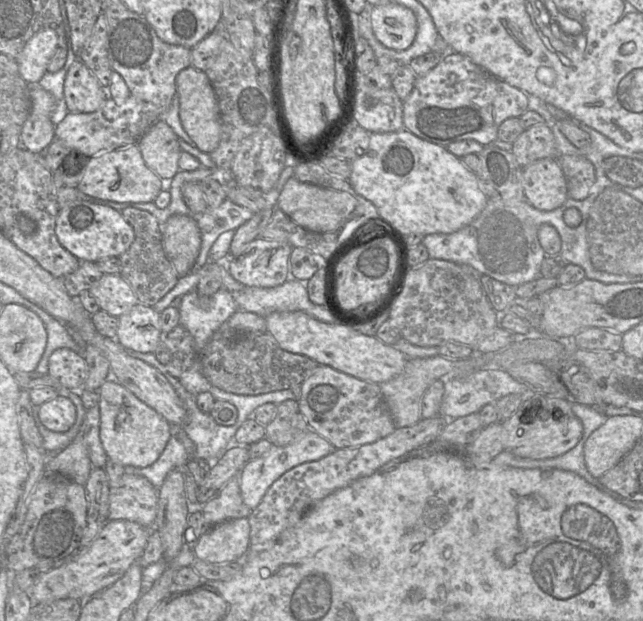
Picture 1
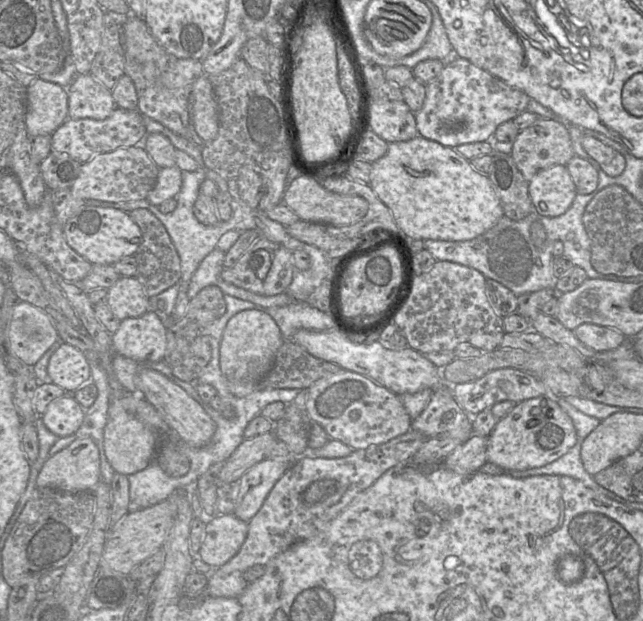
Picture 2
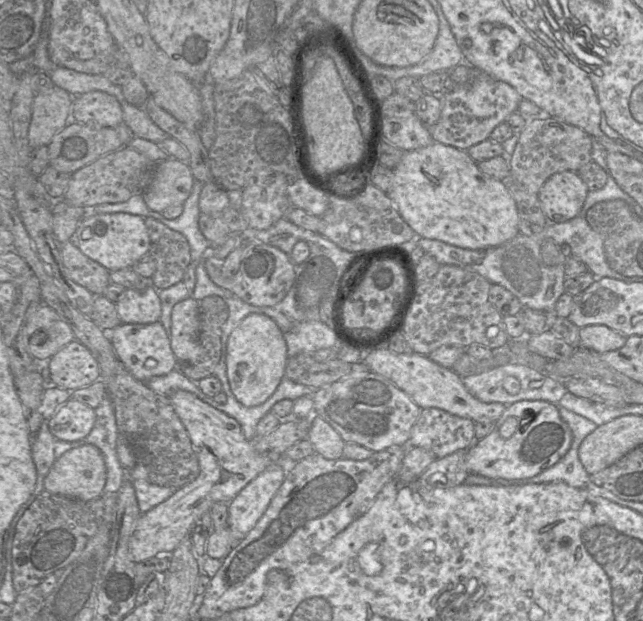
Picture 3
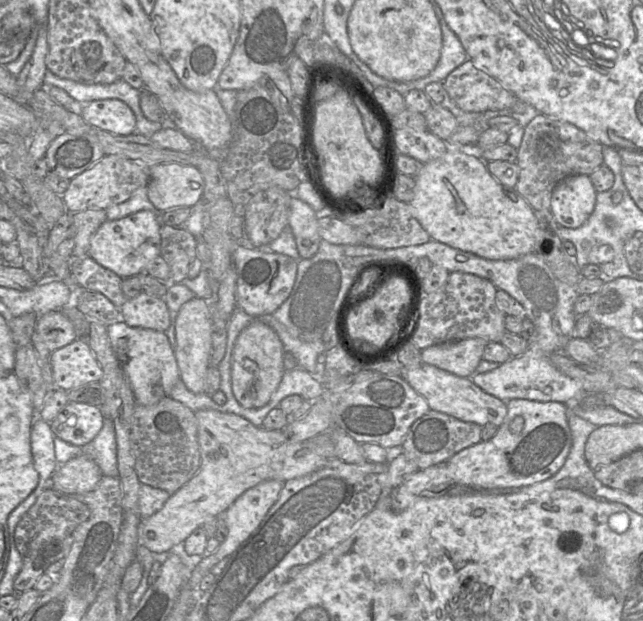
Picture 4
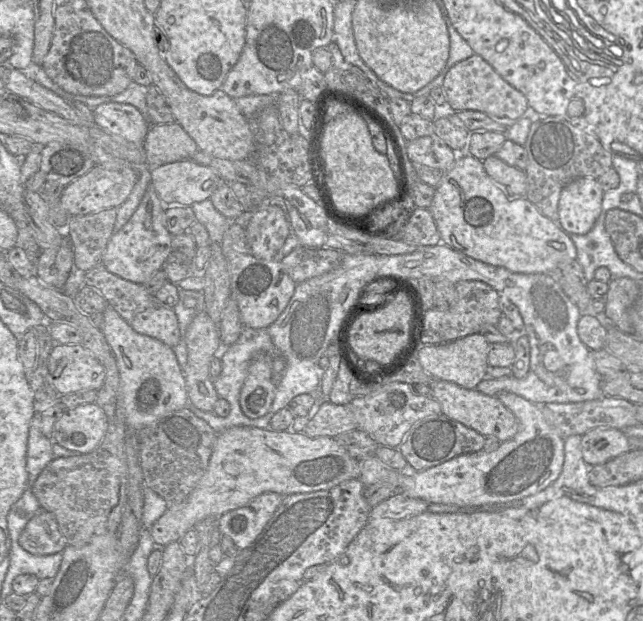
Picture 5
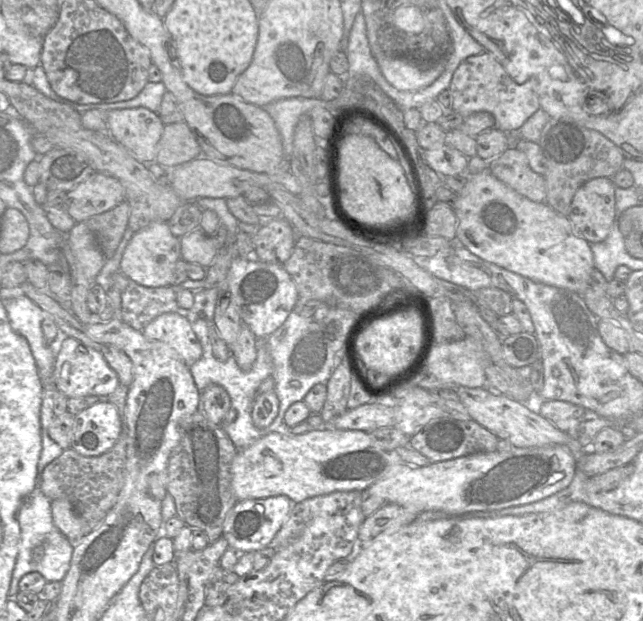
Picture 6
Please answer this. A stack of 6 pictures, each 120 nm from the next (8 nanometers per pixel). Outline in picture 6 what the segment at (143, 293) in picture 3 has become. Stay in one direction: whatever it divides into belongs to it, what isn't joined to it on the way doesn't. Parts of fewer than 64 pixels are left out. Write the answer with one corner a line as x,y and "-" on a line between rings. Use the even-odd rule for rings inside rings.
179,313
159,315
142,332
148,339
160,341
174,349
188,366
194,364
203,354
190,322

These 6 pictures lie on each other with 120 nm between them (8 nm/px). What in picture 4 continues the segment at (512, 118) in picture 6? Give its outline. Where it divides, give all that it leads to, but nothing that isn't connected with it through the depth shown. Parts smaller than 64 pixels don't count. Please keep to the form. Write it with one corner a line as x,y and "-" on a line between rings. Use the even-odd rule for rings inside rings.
471,60
453,70
443,84
449,98
467,112
510,111
519,100

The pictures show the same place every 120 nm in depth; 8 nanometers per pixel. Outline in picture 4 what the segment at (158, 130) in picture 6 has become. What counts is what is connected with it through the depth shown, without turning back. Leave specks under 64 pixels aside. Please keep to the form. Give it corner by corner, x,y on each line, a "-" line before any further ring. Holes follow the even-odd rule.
115,98
94,100
78,109
82,118
93,126
117,135
135,132
136,118
130,107

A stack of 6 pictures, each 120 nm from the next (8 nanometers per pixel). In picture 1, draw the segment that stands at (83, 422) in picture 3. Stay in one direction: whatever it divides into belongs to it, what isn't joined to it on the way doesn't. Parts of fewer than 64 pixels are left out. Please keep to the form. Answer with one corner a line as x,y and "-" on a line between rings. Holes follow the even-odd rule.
67,393
56,397
36,408
36,416
45,428
57,433
68,431
76,420
76,408

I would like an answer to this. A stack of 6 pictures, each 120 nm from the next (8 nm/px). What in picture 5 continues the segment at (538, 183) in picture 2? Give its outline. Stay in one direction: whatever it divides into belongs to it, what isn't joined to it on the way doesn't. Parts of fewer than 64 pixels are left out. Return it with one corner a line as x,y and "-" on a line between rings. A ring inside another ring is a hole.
578,178
561,191
558,212
560,227
568,234
587,234
602,210
604,190
596,179

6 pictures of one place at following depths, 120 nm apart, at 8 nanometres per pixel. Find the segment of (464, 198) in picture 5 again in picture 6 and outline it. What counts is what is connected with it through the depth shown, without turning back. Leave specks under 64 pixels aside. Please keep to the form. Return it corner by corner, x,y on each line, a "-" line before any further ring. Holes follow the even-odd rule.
484,170
477,174
468,174
467,183
463,190
459,193
457,200
452,204
452,206
458,220
456,239
474,255
480,257
485,261
496,264
504,269
520,274
535,282
540,282
557,288
566,289
577,294
582,294
588,288
591,274
593,270
596,269
590,243
575,232
573,225
567,216
563,216
557,213
545,202
537,203
529,200
528,198
514,191
506,184
499,181
496,177
492,175
489,170

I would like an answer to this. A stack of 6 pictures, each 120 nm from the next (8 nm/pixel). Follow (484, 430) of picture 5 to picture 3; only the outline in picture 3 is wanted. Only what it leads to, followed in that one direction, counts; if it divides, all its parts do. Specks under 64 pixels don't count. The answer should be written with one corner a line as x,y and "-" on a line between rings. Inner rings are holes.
387,346
370,349
362,362
371,372
389,379
394,385
405,392
421,409
439,408
453,415
468,418
474,422
489,421
495,423
507,406
502,403
483,403
471,395
463,384
463,378
452,369
445,368
432,361
428,355
396,354

